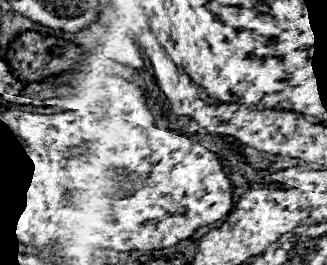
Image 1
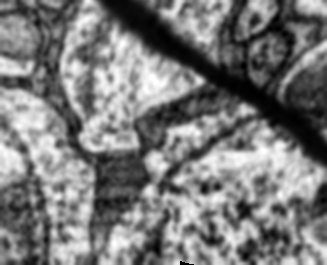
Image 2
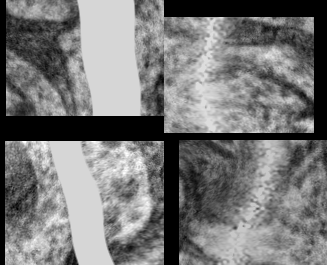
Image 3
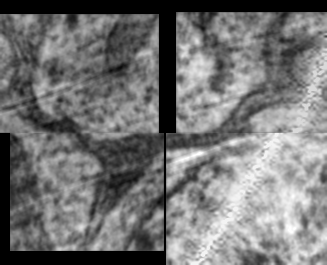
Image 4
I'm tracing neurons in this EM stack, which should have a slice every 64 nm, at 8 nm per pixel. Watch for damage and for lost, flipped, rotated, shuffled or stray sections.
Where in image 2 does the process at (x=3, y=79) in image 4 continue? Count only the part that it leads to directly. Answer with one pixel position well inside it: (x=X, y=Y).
(x=7, y=68)

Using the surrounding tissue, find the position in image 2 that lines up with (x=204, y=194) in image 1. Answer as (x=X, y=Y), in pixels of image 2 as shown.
(x=99, y=133)

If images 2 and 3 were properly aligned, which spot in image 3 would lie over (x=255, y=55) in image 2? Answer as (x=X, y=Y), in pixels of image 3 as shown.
(x=227, y=175)

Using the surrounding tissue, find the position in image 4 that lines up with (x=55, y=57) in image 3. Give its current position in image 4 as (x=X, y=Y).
(x=105, y=181)

